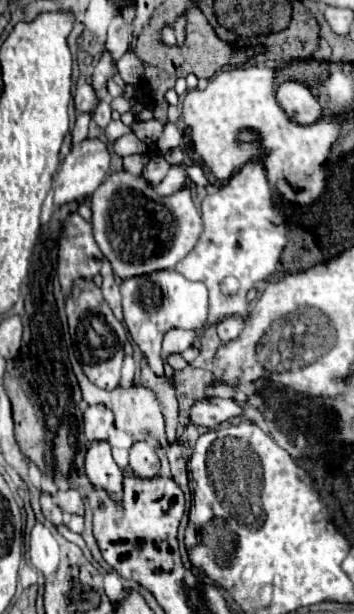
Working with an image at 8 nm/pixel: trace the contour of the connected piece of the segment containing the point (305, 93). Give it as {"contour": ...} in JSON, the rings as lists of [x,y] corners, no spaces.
{"contour":[[[283,82],[277,88],[277,102],[297,124],[315,124],[323,116],[317,98],[305,84],[299,82]]]}

